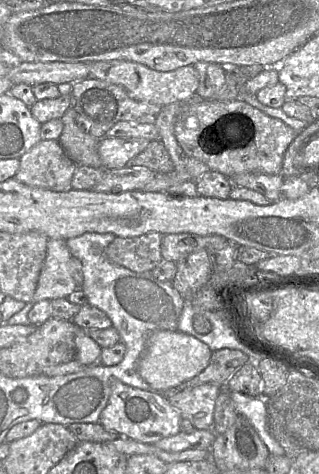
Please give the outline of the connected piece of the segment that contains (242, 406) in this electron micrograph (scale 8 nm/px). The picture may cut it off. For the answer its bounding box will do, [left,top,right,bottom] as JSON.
[230,392,285,456]

